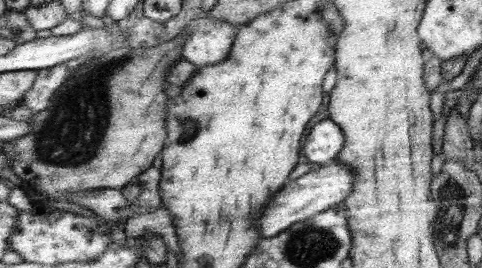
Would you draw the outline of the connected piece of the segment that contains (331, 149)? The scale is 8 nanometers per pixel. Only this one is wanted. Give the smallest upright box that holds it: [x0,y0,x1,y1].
[304,116,344,165]

